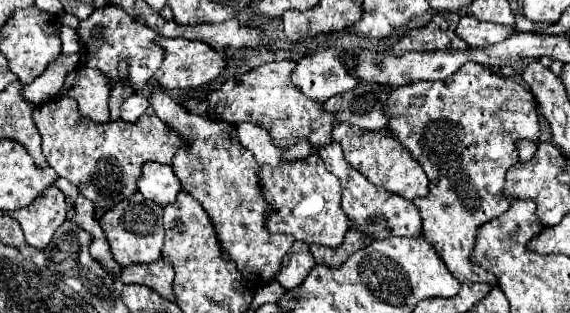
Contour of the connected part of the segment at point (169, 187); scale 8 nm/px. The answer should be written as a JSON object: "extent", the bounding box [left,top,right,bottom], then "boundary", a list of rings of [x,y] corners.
{"extent":[138,162,180,206],"boundary":[[[146,162],[142,168],[142,178],[138,182],[138,190],[144,194],[144,198],[154,200],[160,206],[168,206],[176,200],[176,194],[180,192],[180,182],[172,166]]]}

